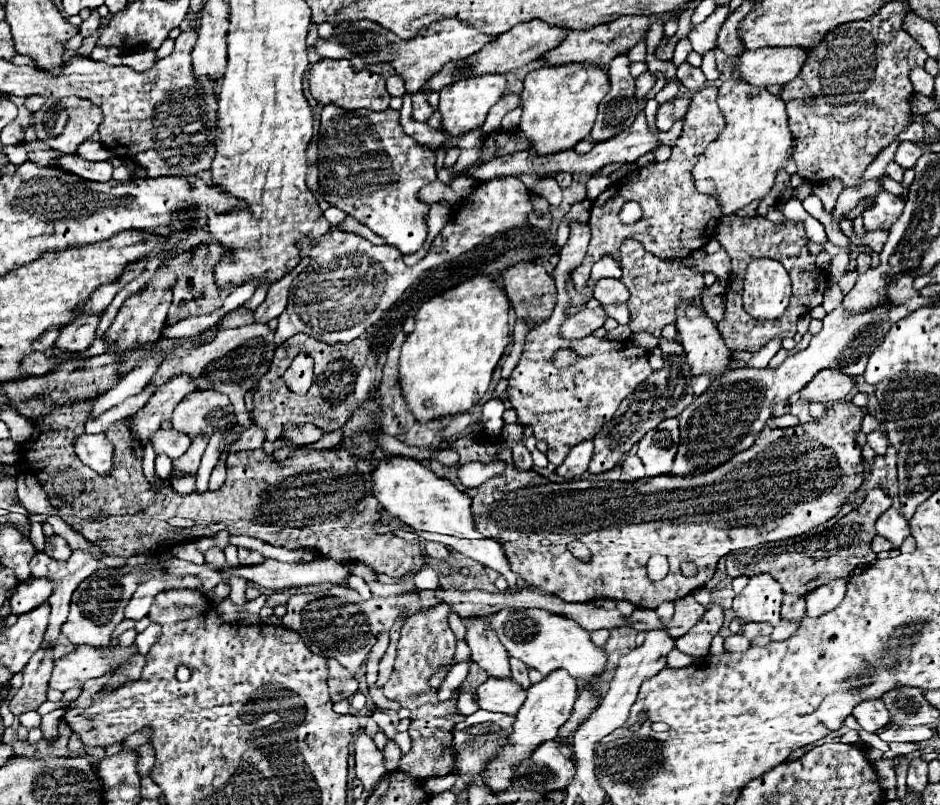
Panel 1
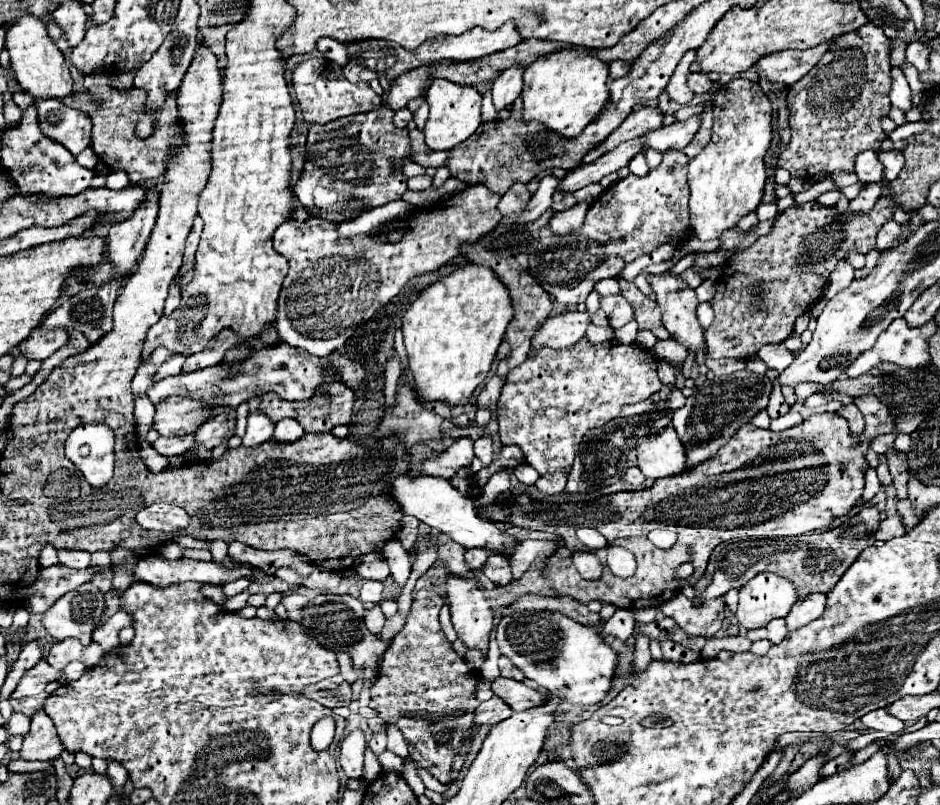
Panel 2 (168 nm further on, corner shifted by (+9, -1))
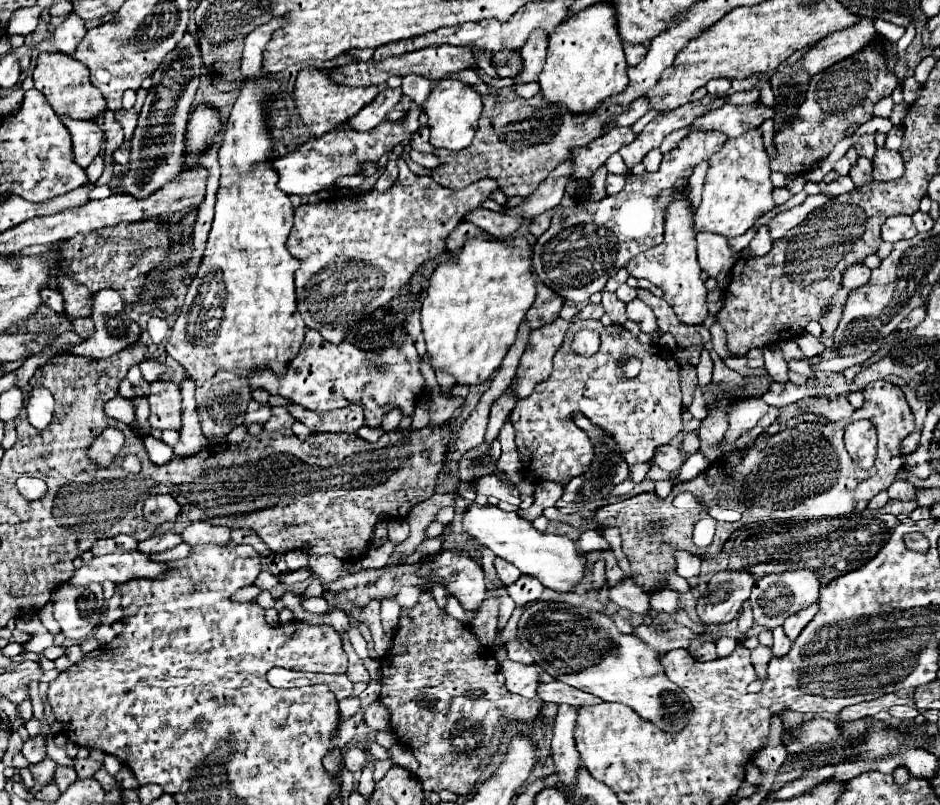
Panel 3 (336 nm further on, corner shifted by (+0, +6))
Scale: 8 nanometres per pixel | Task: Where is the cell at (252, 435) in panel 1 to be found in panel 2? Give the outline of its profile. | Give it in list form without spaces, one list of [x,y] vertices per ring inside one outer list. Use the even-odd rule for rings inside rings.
[[[256,411],[248,415],[248,427],[246,427],[246,435],[242,437],[242,445],[256,447],[272,439],[272,435],[274,435],[274,423],[264,413]]]

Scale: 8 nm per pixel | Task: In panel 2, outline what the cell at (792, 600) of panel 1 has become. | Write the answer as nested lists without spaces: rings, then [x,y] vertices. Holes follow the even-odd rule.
[[[774,619],[774,621],[770,621],[768,627],[766,627],[766,631],[768,631],[768,641],[770,641],[772,645],[782,643],[782,639],[784,639],[786,633],[788,633],[784,619]]]

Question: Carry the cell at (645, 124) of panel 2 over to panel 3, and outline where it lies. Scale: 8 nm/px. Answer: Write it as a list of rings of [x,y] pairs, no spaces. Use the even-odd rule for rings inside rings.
[[[613,126],[607,134],[591,142],[589,146],[577,148],[573,152],[573,162],[575,162],[575,178],[591,178],[593,172],[605,164],[605,160],[615,154],[621,146],[629,144],[635,140],[633,128],[631,126]]]

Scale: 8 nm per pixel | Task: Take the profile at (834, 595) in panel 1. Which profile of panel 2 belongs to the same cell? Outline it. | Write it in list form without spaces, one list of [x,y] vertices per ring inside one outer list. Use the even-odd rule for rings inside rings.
[[[808,593],[802,595],[792,611],[786,615],[786,627],[788,631],[796,631],[804,625],[808,625],[810,621],[818,619],[824,613],[824,605],[826,605],[826,595],[824,593]]]

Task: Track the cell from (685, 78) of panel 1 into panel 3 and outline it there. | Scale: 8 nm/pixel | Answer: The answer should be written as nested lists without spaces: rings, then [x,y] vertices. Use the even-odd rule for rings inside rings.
[[[715,78],[715,80],[707,82],[705,88],[709,90],[711,96],[715,96],[715,94],[721,94],[721,96],[723,96],[723,94],[729,92],[729,88],[731,88],[731,80],[727,80],[727,78]]]

